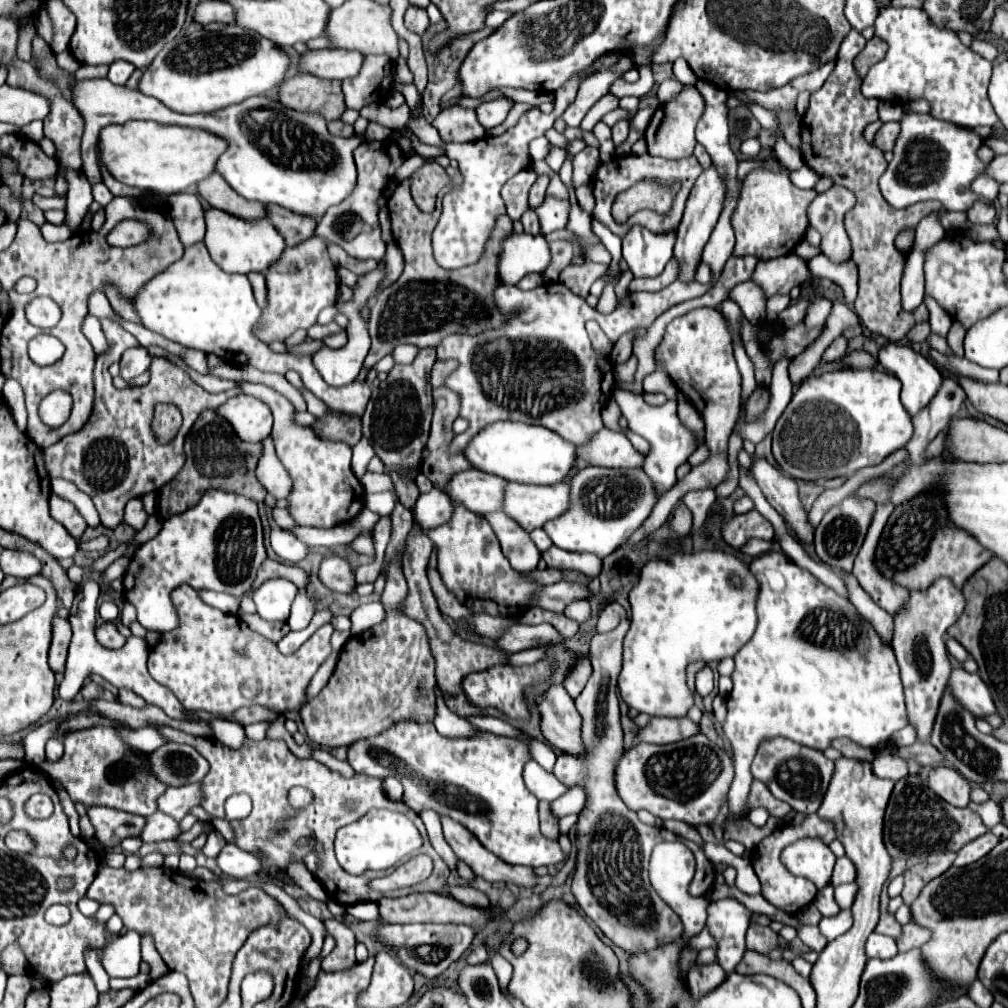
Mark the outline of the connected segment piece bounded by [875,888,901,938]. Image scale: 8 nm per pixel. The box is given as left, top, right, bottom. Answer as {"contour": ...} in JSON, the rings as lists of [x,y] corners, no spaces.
{"contour":[[[885,888],[881,892],[881,918],[879,918],[875,932],[891,936],[891,938],[899,938],[901,936],[901,924],[895,920],[893,912],[887,910],[887,904],[889,904],[889,894],[887,894],[887,888]]]}

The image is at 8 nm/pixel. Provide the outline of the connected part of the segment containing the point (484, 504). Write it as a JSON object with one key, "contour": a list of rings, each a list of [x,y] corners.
{"contour":[[[469,468],[469,470],[453,474],[443,490],[451,496],[451,500],[479,514],[479,512],[501,510],[503,486],[505,486],[503,478]]]}

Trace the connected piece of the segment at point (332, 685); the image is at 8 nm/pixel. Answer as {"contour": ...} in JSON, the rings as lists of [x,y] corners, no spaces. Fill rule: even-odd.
{"contour":[[[391,566],[385,578],[381,602],[387,620],[361,636],[353,636],[341,650],[339,664],[327,686],[301,708],[307,738],[313,744],[339,748],[353,740],[369,738],[397,720],[429,722],[435,718],[435,664],[425,628],[407,618],[399,608],[407,596],[407,582],[401,568]]]}

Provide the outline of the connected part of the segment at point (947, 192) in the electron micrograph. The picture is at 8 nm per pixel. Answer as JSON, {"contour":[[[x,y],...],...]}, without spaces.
{"contour":[[[907,114],[901,120],[901,132],[893,148],[893,160],[887,164],[887,170],[879,178],[883,198],[893,208],[907,208],[923,200],[939,200],[945,210],[969,210],[969,204],[973,204],[973,200],[983,200],[981,196],[969,192],[969,184],[981,174],[981,168],[985,168],[985,164],[975,154],[979,146],[981,138],[971,130],[953,126],[945,120],[937,120],[929,114]]]}

